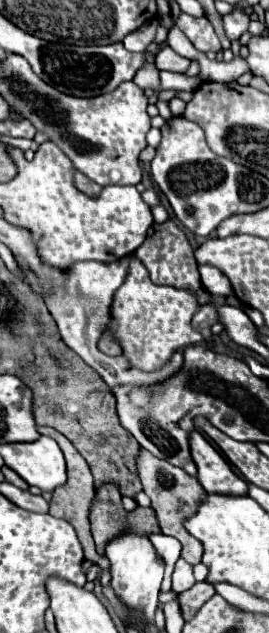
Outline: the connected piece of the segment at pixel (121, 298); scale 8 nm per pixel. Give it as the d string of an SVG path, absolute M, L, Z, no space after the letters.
M132 259L126 281L114 293L110 305L110 327L106 327L106 331L114 335L122 347L122 355L126 355L134 367L150 373L166 365L176 351L202 341L202 335L190 325L198 309L194 291L154 285L146 267L138 259Z

